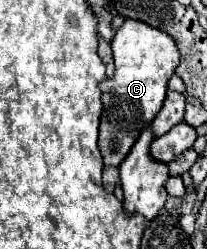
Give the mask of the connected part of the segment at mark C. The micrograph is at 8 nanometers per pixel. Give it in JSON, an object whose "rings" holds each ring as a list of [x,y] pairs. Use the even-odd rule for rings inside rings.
{"rings":[[[125,19],[125,23],[113,35],[115,75],[99,83],[101,89],[101,127],[99,127],[99,151],[105,165],[119,167],[131,151],[139,133],[153,121],[167,93],[167,81],[179,65],[179,49],[175,41],[147,23]]]}

